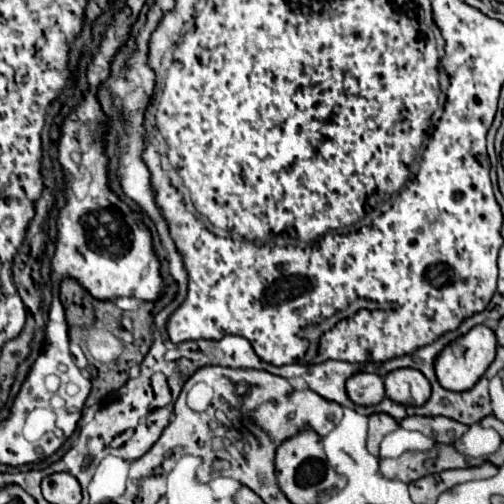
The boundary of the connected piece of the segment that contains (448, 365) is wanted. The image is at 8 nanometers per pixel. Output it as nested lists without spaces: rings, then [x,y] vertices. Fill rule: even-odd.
[[[485,324],[473,326],[467,334],[447,344],[435,358],[435,374],[439,384],[447,390],[469,390],[471,386],[475,386],[475,382],[485,374],[487,366],[493,362],[495,350],[497,350],[495,332],[489,330]]]

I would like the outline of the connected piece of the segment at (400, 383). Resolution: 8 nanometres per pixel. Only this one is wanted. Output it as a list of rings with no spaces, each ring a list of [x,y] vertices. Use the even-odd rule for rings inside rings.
[[[399,368],[383,376],[385,394],[403,406],[423,406],[431,396],[429,380],[415,368]]]

